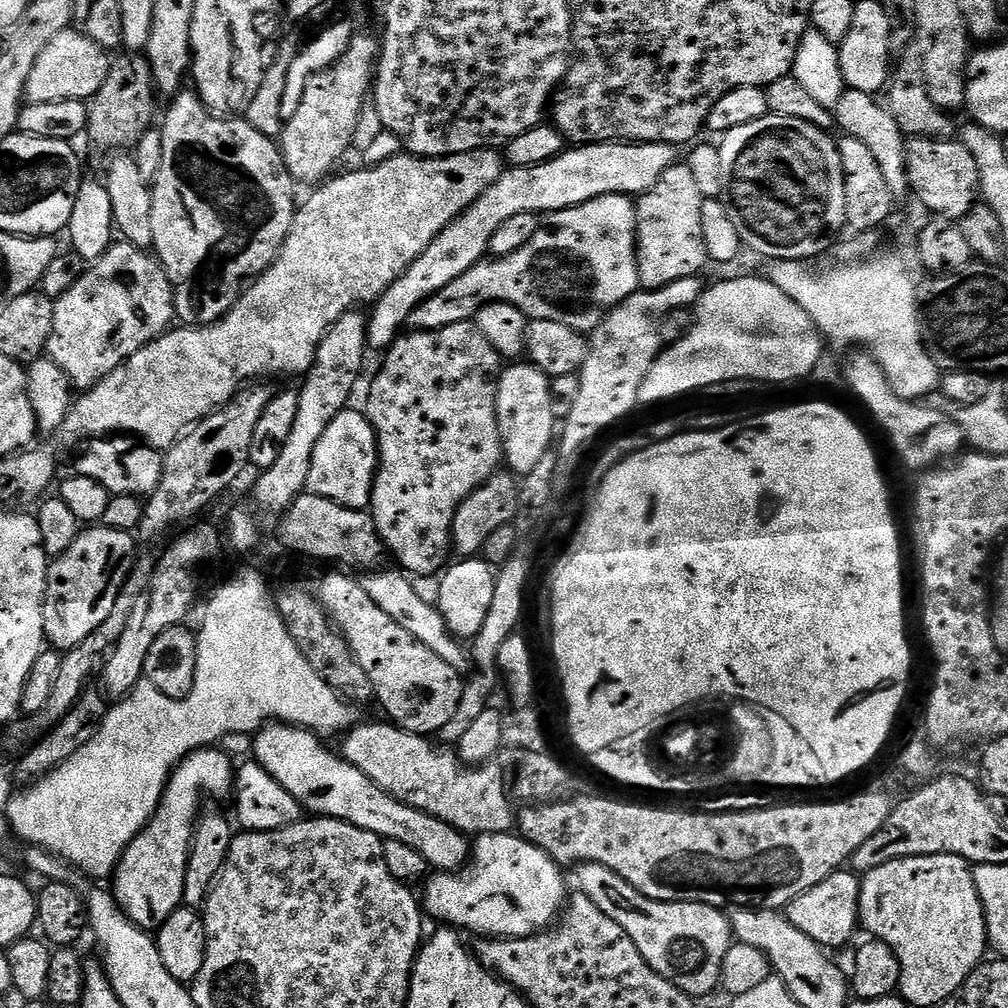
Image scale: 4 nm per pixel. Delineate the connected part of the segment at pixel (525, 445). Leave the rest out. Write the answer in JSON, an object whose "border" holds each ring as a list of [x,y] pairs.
{"border":[[[528,362],[513,363],[499,373],[496,382],[496,417],[504,447],[502,460],[513,468],[511,471],[517,477],[530,474],[530,470],[534,470],[534,466],[538,466],[538,462],[542,462],[542,458],[553,447],[558,421],[554,410],[550,410],[551,389],[549,377]]]}

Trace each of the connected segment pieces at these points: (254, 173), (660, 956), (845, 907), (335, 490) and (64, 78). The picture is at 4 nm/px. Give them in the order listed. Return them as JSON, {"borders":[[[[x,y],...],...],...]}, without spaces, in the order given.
{"borders":[[[[181,90],[171,97],[168,113],[164,116],[164,124],[159,125],[162,134],[162,162],[158,165],[158,174],[151,185],[152,205],[150,206],[150,226],[154,230],[152,248],[154,255],[168,275],[168,281],[172,284],[172,301],[176,304],[175,319],[184,326],[203,326],[212,324],[215,320],[221,320],[229,310],[234,307],[240,298],[242,286],[265,272],[276,260],[280,253],[280,247],[286,242],[286,234],[290,234],[290,226],[296,217],[298,200],[295,200],[296,192],[292,175],[288,167],[284,165],[283,155],[273,137],[254,130],[254,126],[248,124],[244,118],[221,118],[205,108],[199,96],[192,90]]],[[[601,864],[579,865],[578,872],[579,891],[590,898],[606,918],[614,918],[614,922],[626,930],[642,958],[646,958],[658,975],[693,998],[708,996],[721,987],[723,960],[734,943],[729,917],[721,909],[705,904],[663,904],[651,900]]],[[[851,870],[830,874],[830,878],[818,882],[818,886],[798,894],[798,898],[789,902],[786,909],[788,921],[825,950],[850,943],[860,922],[860,881],[861,877]]],[[[349,406],[326,426],[318,446],[314,446],[314,458],[310,458],[307,491],[314,496],[330,498],[347,508],[367,509],[372,502],[372,484],[376,481],[378,453],[376,432],[363,411],[355,412]]],[[[75,27],[67,28],[58,38],[53,38],[36,56],[34,70],[26,78],[24,100],[29,104],[38,102],[66,102],[67,100],[91,101],[98,94],[102,82],[106,82],[110,56],[99,48],[90,38],[76,31]]]]}

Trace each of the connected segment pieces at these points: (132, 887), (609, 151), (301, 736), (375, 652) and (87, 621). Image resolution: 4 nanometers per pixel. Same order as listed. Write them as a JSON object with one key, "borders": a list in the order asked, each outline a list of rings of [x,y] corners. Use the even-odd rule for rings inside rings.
{"borders":[[[[216,746],[200,748],[173,768],[171,776],[168,777],[168,784],[164,787],[164,796],[156,807],[156,813],[152,815],[152,821],[133,838],[128,849],[122,854],[119,864],[116,865],[114,895],[120,904],[121,912],[134,921],[138,928],[159,930],[166,922],[166,918],[170,918],[170,914],[174,914],[184,903],[184,882],[191,836],[202,812],[200,799],[203,796],[224,796],[227,792],[229,795],[234,788],[234,764],[232,768],[227,754],[219,752],[220,750]]],[[[619,142],[581,144],[569,147],[553,160],[547,160],[538,166],[509,167],[507,170],[501,171],[494,183],[462,215],[454,218],[450,222],[450,226],[446,226],[446,230],[442,230],[442,234],[438,234],[438,238],[434,238],[434,242],[430,242],[430,246],[426,246],[424,253],[371,305],[370,311],[367,313],[369,349],[387,350],[391,348],[396,337],[405,331],[410,314],[419,304],[426,302],[434,294],[438,294],[438,290],[450,286],[450,282],[454,282],[454,278],[462,278],[462,274],[466,274],[466,270],[470,270],[485,259],[489,255],[490,238],[494,238],[494,234],[498,231],[498,226],[502,226],[502,222],[507,222],[509,218],[514,218],[518,214],[540,216],[541,214],[561,212],[567,208],[590,202],[599,196],[635,197],[637,194],[646,193],[656,185],[658,178],[662,178],[662,174],[666,174],[669,166],[677,163],[676,152],[678,152],[678,148],[674,144],[621,144]]],[[[269,722],[255,733],[253,740],[256,740],[252,744],[255,763],[261,764],[266,774],[289,792],[305,813],[350,822],[362,830],[370,830],[370,834],[383,841],[406,842],[406,846],[418,850],[429,869],[436,872],[457,873],[468,863],[470,840],[465,833],[386,794],[333,749],[332,753],[317,733],[307,728],[294,728],[291,724]]],[[[332,570],[314,588],[314,595],[328,613],[333,625],[343,636],[356,664],[362,666],[366,678],[370,678],[375,699],[380,700],[389,721],[407,732],[431,737],[454,718],[465,681],[457,669],[452,668],[434,650],[422,646],[416,636],[406,634],[386,610],[374,606],[370,594],[366,594],[359,579],[351,580],[343,571]]],[[[88,526],[74,538],[70,550],[48,566],[48,590],[44,598],[44,638],[53,649],[67,650],[90,638],[116,605],[118,594],[138,559],[133,533],[103,526]]]]}

